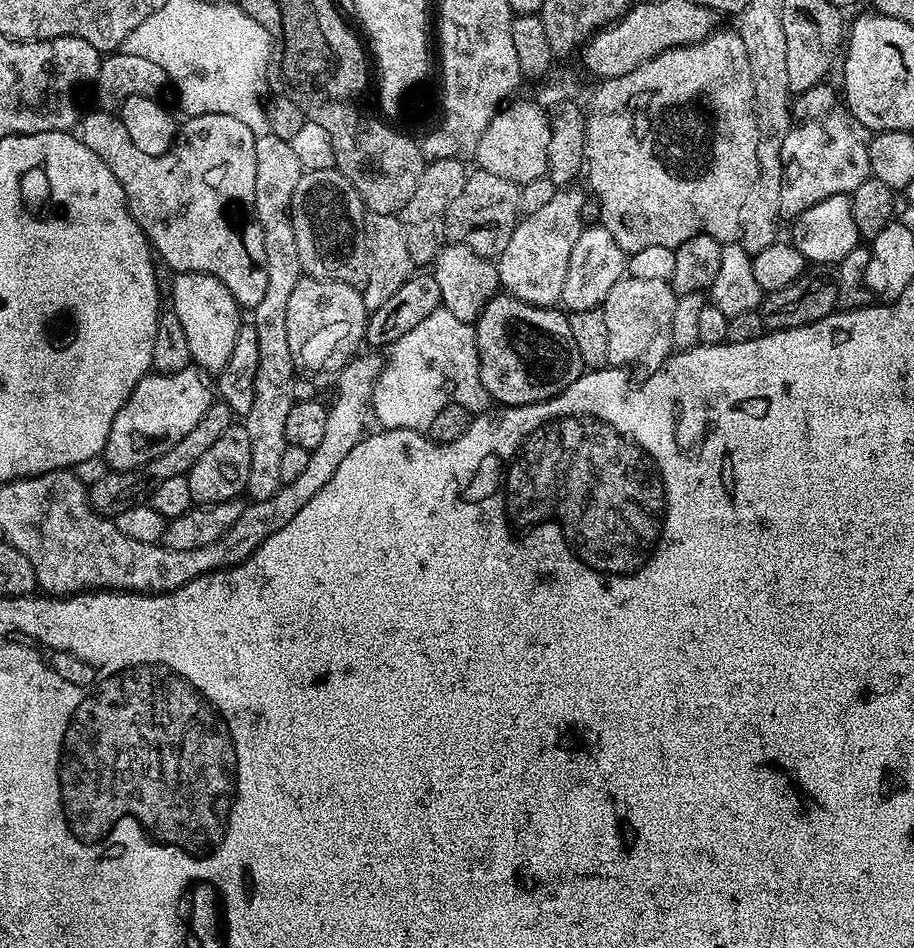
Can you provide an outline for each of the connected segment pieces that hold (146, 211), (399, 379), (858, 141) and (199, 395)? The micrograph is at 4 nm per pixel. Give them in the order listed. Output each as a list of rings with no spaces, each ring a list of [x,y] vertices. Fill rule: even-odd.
[[[85,111],[81,115],[78,121],[80,141],[90,146],[90,150],[110,166],[114,178],[118,178],[128,199],[128,209],[144,231],[155,255],[159,259],[161,256],[173,268],[173,273],[201,272],[218,278],[218,282],[234,294],[241,309],[255,310],[266,294],[266,246],[262,246],[262,226],[252,208],[257,136],[250,126],[238,122],[238,118],[230,118],[230,114],[190,116],[179,125],[171,150],[155,156],[142,154],[142,150],[130,142],[130,133],[122,126],[116,112],[95,111]]]
[[[441,306],[390,345],[384,369],[372,391],[370,412],[381,429],[427,433],[442,406],[457,404],[467,412],[479,414],[492,403],[492,395],[482,386],[475,327],[462,322],[462,318],[454,318]]]
[[[824,82],[815,84],[792,100],[792,125],[786,134],[786,142],[782,142],[780,214],[784,218],[801,216],[806,210],[810,210],[810,206],[818,206],[818,202],[834,194],[847,196],[858,186],[862,186],[862,182],[870,176],[868,167],[864,165],[870,133],[862,126],[862,122],[858,122],[858,118],[854,118],[854,114],[850,114],[841,93],[826,85]]]
[[[195,366],[178,370],[178,374],[152,372],[143,376],[110,426],[102,453],[109,469],[113,472],[135,472],[166,454],[170,446],[178,446],[178,442],[182,442],[182,438],[202,422],[206,410],[214,402],[213,389],[203,378],[201,369]]]

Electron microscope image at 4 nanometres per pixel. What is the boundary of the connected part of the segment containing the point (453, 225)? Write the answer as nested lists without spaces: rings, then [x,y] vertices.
[[[476,170],[469,175],[466,186],[462,186],[462,194],[455,196],[446,210],[446,218],[444,219],[446,236],[451,243],[470,246],[470,250],[474,250],[474,254],[496,258],[499,257],[502,250],[506,250],[506,242],[510,242],[510,234],[514,234],[520,215],[518,185],[506,178],[498,178],[498,174]]]

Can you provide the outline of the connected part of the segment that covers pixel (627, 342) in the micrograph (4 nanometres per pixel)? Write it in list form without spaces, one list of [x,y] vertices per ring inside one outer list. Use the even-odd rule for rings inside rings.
[[[625,275],[606,294],[602,305],[610,345],[609,365],[627,369],[628,364],[643,370],[655,370],[672,355],[672,325],[677,295],[667,280],[650,280]]]

